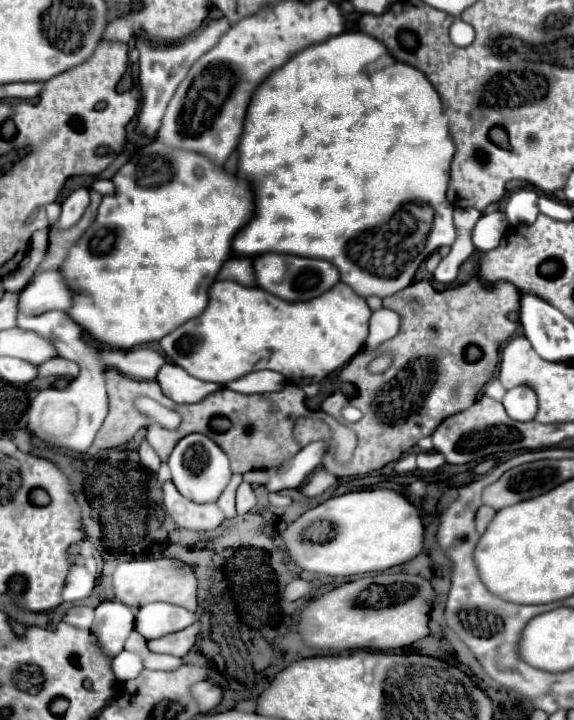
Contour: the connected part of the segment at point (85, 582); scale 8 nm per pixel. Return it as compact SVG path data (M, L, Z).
M74 565L68 573L62 599L68 603L84 601L94 595L94 589L96 589L96 577L90 575L84 565Z

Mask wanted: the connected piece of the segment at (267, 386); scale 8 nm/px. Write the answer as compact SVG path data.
M254 371L250 375L240 377L240 379L228 381L228 385L224 385L224 387L232 389L232 391L238 391L238 393L254 395L254 393L280 391L284 385L286 385L286 377L282 377L280 373L274 373L274 371Z

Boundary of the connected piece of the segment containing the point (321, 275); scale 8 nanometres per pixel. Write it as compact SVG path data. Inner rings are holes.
M264 253L254 259L256 269L256 283L260 289L284 299L284 301L308 301L320 297L322 293L330 291L338 281L340 273L334 269L330 261L322 259L308 259L298 255L282 255L282 253Z

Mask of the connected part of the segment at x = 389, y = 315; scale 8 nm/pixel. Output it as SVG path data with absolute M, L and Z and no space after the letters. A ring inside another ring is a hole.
M384 307L374 311L370 317L370 335L366 339L364 351L378 349L384 341L396 337L398 331L400 331L400 315L396 311Z

